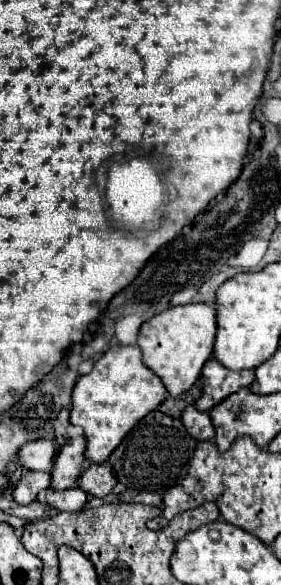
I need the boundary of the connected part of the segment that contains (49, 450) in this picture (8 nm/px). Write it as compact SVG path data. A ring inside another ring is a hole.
M55 439L33 441L19 451L19 463L31 471L51 471L55 453L57 453Z

